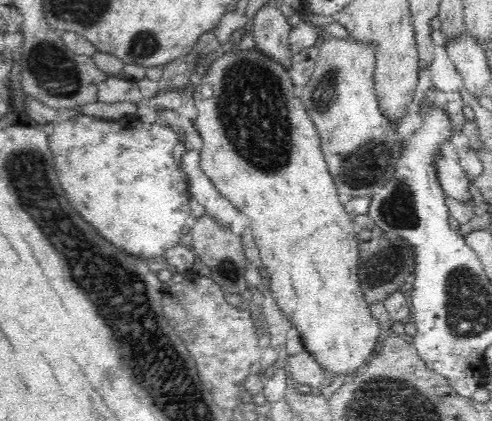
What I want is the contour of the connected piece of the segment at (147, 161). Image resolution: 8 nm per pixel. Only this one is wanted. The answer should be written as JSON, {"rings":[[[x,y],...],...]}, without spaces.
{"rings":[[[78,114],[78,117],[56,125],[50,135],[50,149],[54,155],[54,169],[70,205],[88,221],[108,243],[134,257],[155,259],[177,245],[186,220],[192,217],[191,194],[186,174],[180,170],[173,156],[180,132],[175,129],[144,123],[136,115],[118,121]]]}

